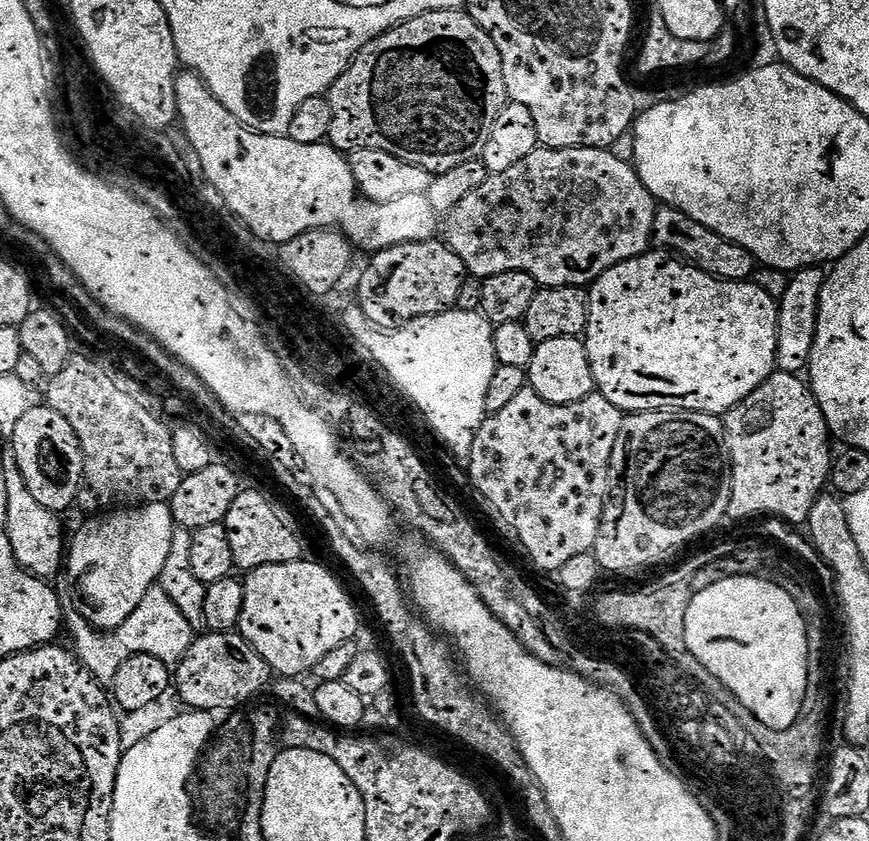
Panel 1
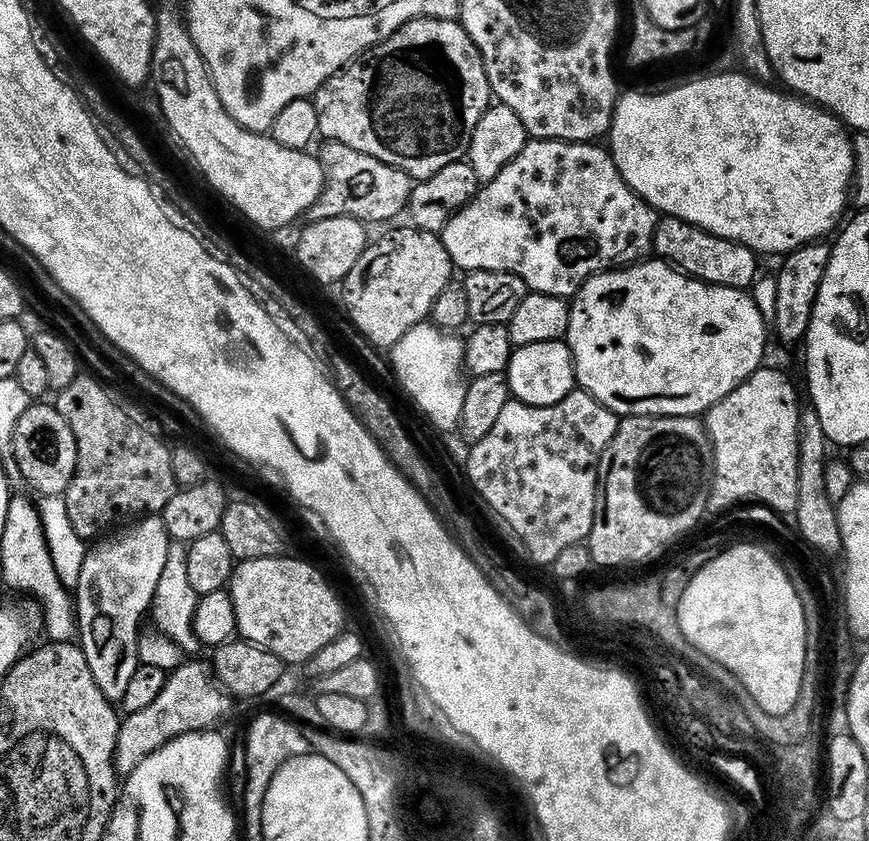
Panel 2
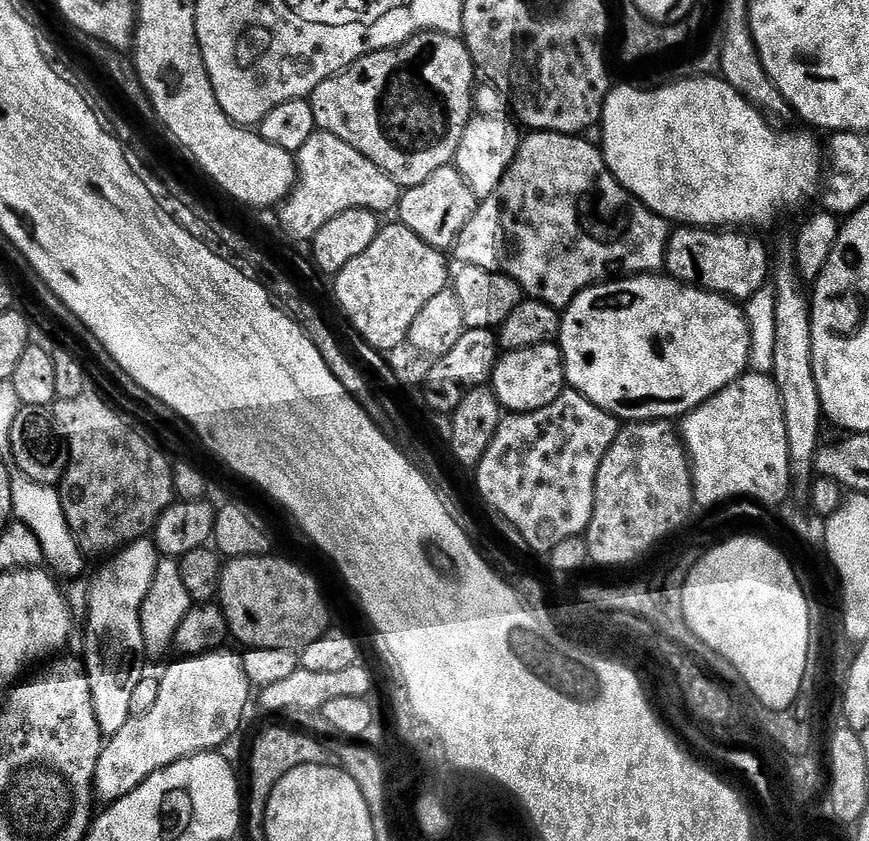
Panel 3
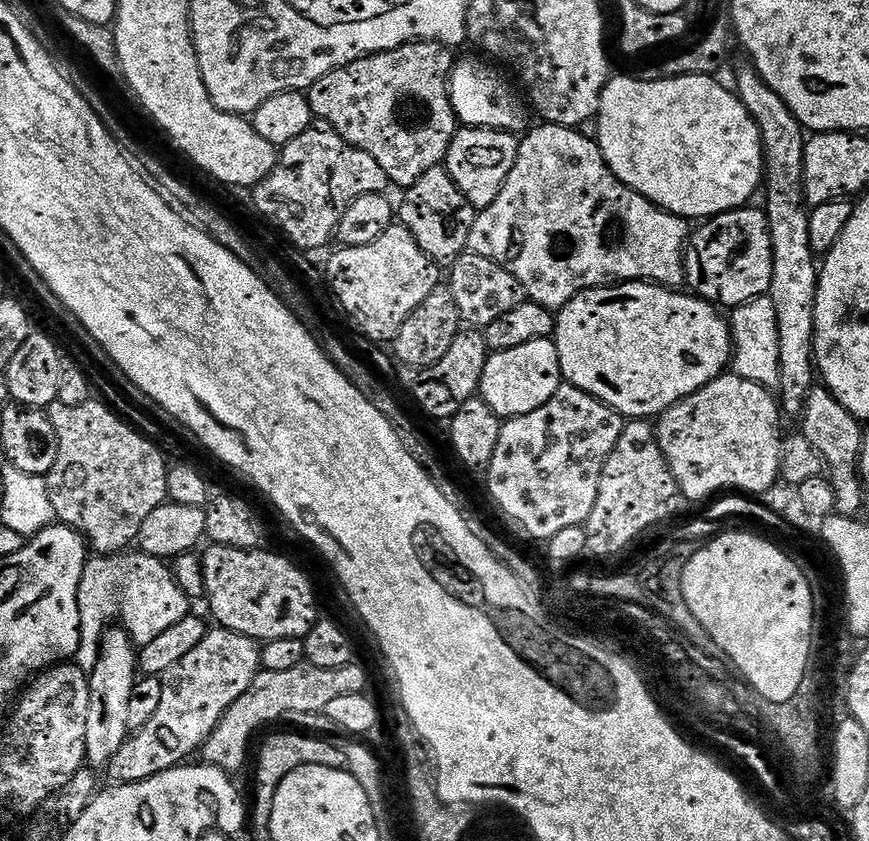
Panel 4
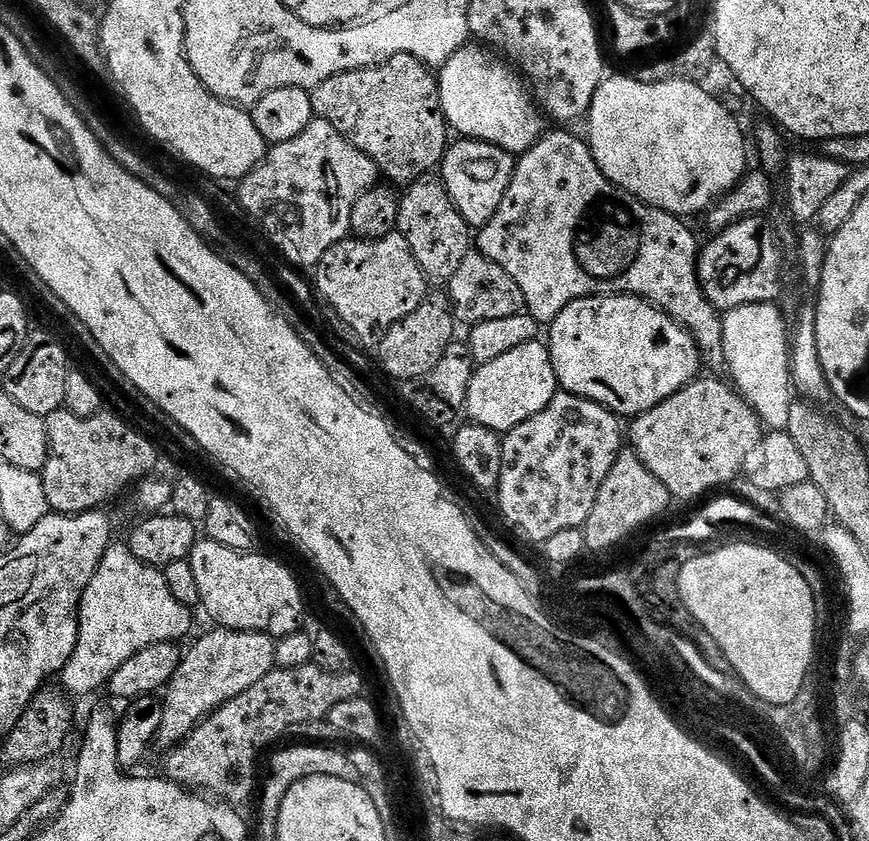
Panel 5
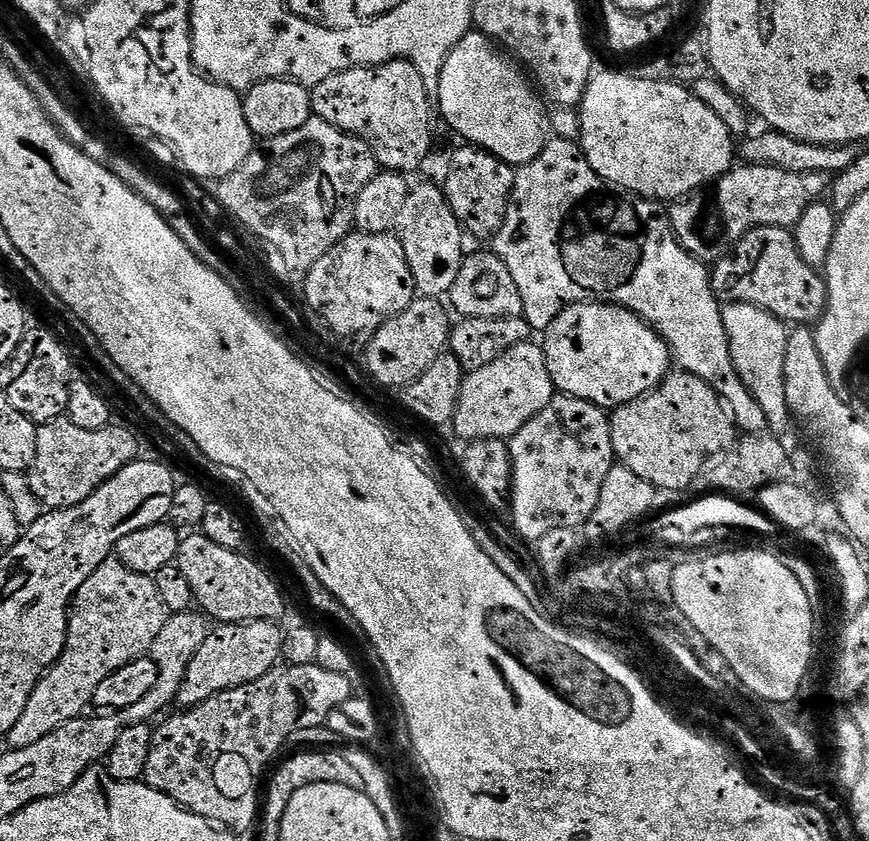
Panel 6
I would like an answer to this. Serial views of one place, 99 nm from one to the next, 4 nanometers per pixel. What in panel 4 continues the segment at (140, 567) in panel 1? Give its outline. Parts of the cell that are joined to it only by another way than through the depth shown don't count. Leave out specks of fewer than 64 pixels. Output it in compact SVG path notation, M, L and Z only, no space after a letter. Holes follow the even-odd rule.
M109 627L100 644L100 661L91 669L90 710L88 711L88 758L87 763L100 768L111 765L124 741L130 735L128 715L132 690L138 683L138 648L123 627Z

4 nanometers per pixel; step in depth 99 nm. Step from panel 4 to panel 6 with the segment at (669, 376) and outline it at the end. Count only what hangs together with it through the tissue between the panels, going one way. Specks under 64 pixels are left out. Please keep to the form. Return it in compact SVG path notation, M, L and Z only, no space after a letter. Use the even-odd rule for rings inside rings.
M571 304L569 308L562 310L562 314L558 314L558 318L554 318L543 336L546 370L552 379L553 389L565 396L582 398L605 410L615 410L623 404L633 404L634 401L641 400L670 375L674 364L672 351L668 348L668 343L660 337L660 333L641 316L635 316L629 308L619 308L616 304Z

